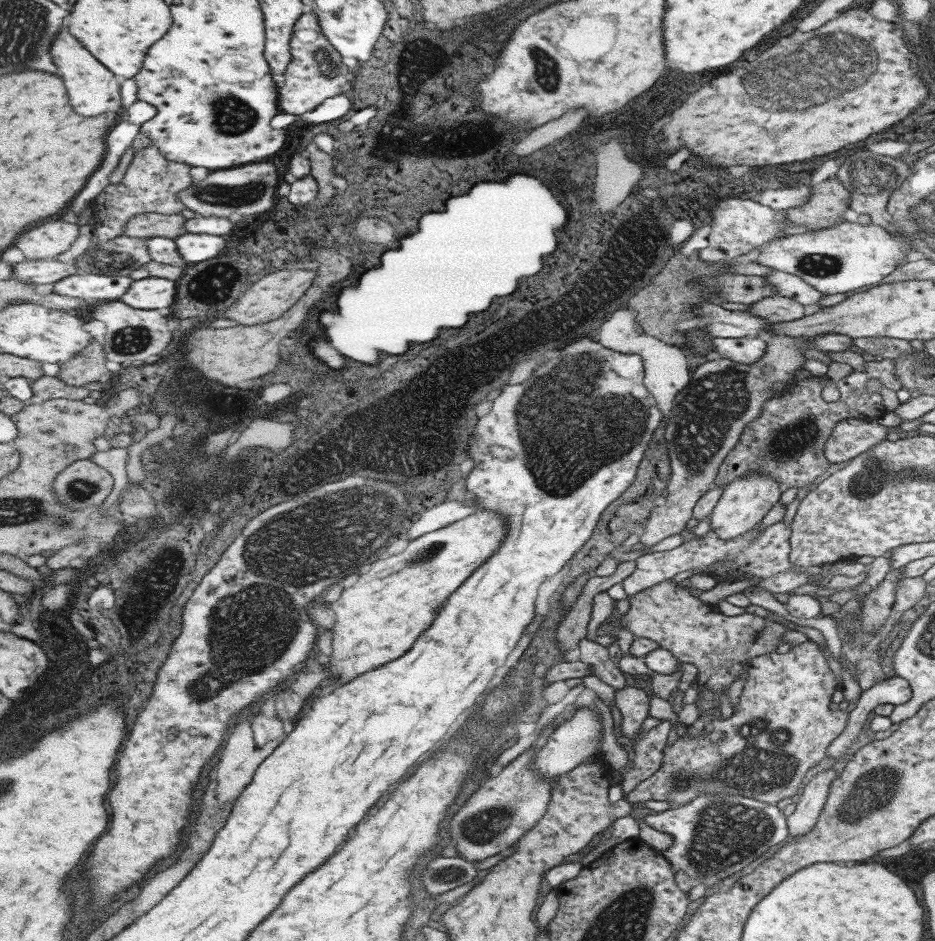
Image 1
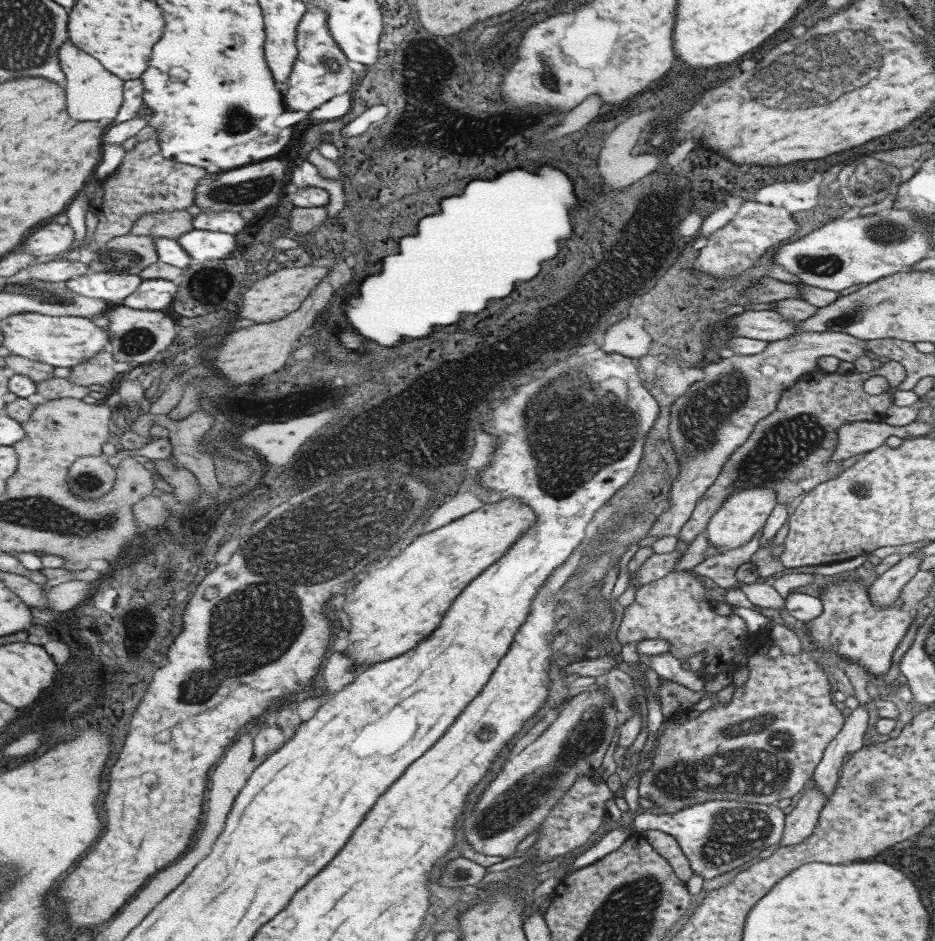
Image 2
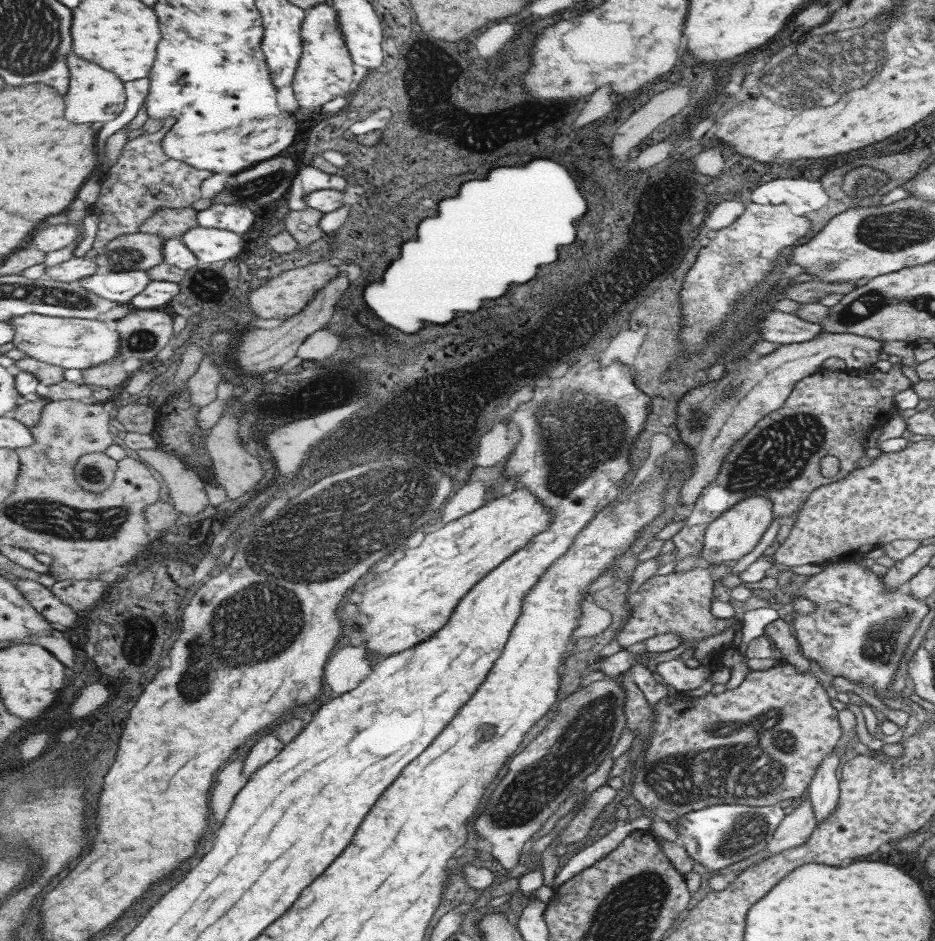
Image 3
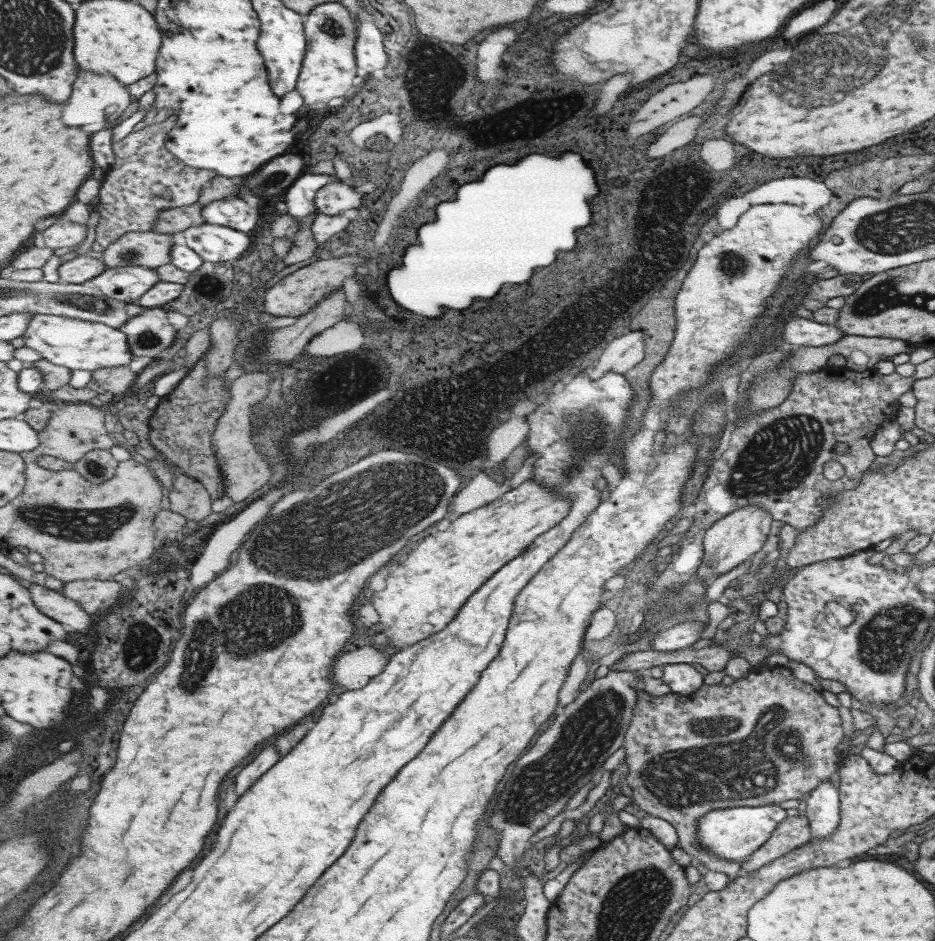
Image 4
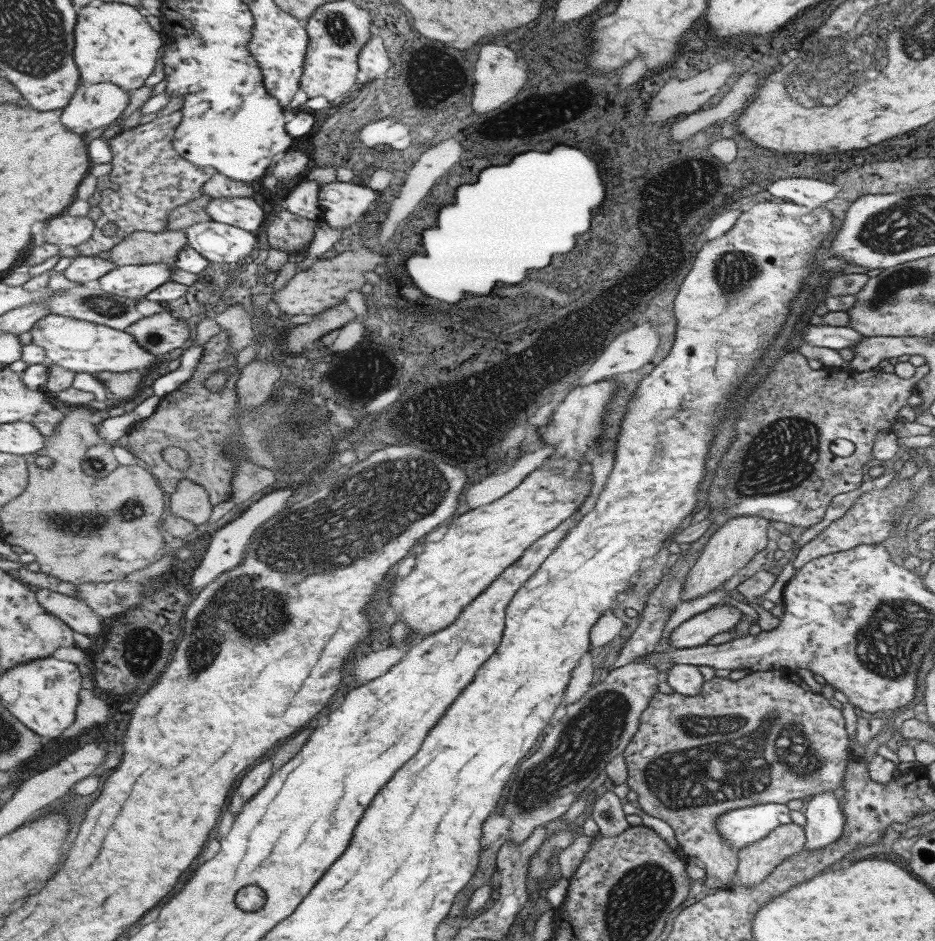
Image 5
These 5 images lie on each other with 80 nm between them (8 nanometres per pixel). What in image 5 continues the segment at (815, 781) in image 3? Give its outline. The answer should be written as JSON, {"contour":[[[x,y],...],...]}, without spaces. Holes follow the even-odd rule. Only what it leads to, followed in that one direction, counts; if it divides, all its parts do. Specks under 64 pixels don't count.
{"contour":[[[831,791],[814,794],[805,804],[804,848],[815,850],[831,844],[841,834],[842,810]]]}

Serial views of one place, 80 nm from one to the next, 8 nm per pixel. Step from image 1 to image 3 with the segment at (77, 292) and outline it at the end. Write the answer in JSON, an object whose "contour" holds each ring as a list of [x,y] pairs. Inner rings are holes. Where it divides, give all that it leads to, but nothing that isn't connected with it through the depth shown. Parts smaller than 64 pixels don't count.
{"contour":[[[145,270],[101,271],[78,280],[79,286],[119,304],[129,305],[153,281]]]}

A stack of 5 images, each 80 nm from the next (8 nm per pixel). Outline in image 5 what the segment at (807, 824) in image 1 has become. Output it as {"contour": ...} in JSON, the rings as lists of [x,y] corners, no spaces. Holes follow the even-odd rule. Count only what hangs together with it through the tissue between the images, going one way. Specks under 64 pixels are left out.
{"contour":[[[795,823],[776,826],[758,842],[739,848],[734,882],[744,887],[757,884],[788,856],[804,848],[804,827]]]}

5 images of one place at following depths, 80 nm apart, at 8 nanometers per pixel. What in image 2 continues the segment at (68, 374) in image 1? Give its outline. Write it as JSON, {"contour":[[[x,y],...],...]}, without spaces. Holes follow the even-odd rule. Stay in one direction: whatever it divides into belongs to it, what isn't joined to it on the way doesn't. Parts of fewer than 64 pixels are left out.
{"contour":[[[103,351],[102,354],[95,355],[93,359],[86,360],[77,367],[71,367],[71,377],[68,379],[81,386],[99,384],[106,389],[124,378],[123,374],[118,374],[115,370],[117,361],[113,353]]]}

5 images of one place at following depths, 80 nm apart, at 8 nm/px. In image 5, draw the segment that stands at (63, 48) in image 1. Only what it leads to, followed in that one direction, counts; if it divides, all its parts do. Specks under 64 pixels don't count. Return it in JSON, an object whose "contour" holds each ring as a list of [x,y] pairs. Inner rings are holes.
{"contour":[[[111,82],[80,84],[70,103],[62,110],[63,124],[83,135],[107,127],[127,110],[130,93]]]}

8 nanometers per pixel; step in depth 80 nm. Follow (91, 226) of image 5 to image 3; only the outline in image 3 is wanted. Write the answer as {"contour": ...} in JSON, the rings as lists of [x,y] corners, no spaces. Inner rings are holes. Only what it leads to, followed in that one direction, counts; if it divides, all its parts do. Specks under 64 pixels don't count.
{"contour":[[[71,223],[48,225],[45,230],[35,234],[30,245],[44,253],[52,253],[65,247],[72,248],[78,236],[79,228]]]}

